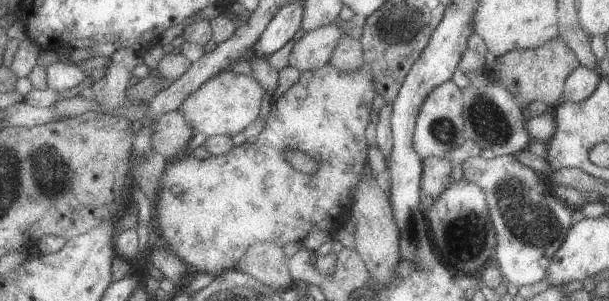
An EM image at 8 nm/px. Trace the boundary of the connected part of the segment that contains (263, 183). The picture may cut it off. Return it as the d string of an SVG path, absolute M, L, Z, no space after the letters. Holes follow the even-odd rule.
M328 62L324 66L317 68L312 72L303 72L293 84L286 94L278 96L272 100L270 114L265 122L264 128L256 138L254 144L243 144L232 147L228 154L220 156L211 156L209 159L200 160L193 155L179 160L174 158L168 162L168 170L164 174L164 182L162 182L162 192L160 192L160 202L154 210L154 214L158 219L160 228L158 233L161 236L161 243L170 247L179 257L182 257L187 264L195 266L201 273L210 273L213 276L220 275L230 269L236 269L237 263L246 252L254 247L255 244L263 242L274 242L281 247L290 242L302 242L309 233L322 230L329 234L341 228L349 219L350 208L352 208L352 190L358 186L358 183L364 177L364 166L367 162L367 152L369 149L366 140L366 128L370 123L370 112L372 111L372 100L376 96L376 88L374 88L374 74L370 70L370 64L366 64L360 70L338 70L334 64ZM286 150L300 151L308 154L310 158L314 158L318 162L318 170L312 174L302 175L298 170L294 170L288 160L284 158Z

